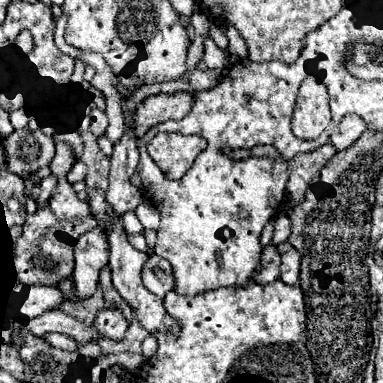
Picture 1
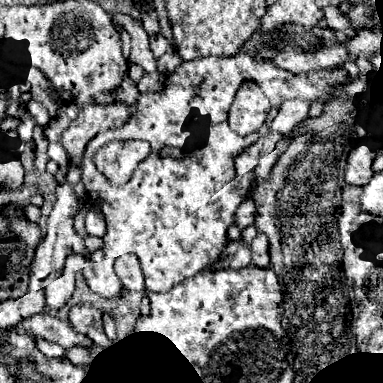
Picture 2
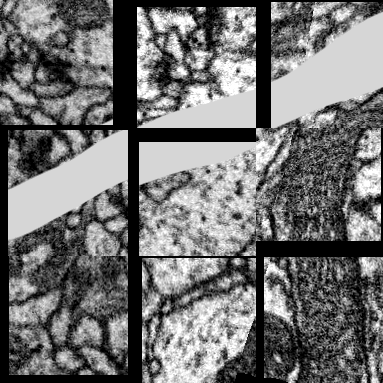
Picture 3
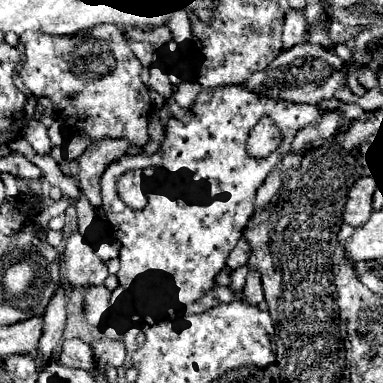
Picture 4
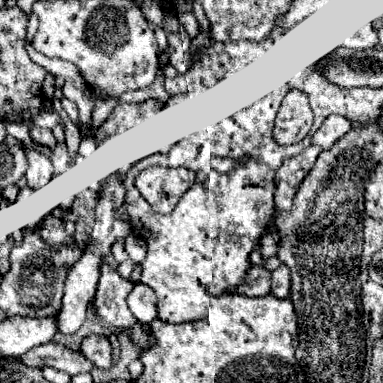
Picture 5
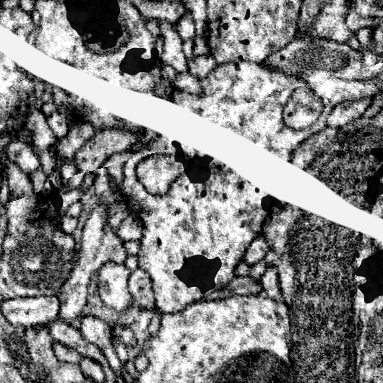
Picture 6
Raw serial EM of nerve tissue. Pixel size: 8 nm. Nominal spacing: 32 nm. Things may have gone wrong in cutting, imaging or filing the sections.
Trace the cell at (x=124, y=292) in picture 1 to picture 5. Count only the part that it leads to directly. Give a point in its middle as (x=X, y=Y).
(x=111, y=297)

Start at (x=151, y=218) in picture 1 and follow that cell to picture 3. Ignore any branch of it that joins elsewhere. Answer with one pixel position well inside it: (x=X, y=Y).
(x=118, y=224)

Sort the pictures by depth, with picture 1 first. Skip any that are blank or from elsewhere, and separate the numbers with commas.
1, 5, 2, 6, 4, 3

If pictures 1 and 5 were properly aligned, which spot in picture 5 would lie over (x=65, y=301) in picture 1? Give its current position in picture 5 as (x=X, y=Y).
(x=54, y=333)

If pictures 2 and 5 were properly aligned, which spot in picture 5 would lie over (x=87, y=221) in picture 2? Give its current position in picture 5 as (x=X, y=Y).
(x=125, y=245)

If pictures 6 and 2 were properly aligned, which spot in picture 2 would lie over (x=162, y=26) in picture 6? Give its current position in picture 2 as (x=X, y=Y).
(x=127, y=24)

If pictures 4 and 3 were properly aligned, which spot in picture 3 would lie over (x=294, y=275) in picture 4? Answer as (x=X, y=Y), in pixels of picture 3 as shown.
(x=304, y=212)

